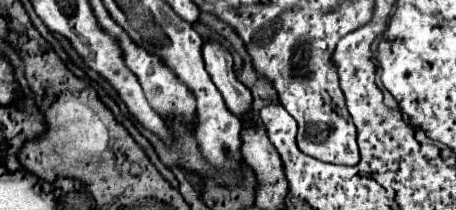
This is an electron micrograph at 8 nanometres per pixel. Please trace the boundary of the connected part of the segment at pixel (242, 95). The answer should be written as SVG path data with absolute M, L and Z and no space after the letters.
M203 44L203 60L205 68L221 92L227 108L237 116L239 120L245 120L245 116L253 116L253 98L249 88L237 80L233 72L233 58L231 54L221 48L219 44Z

